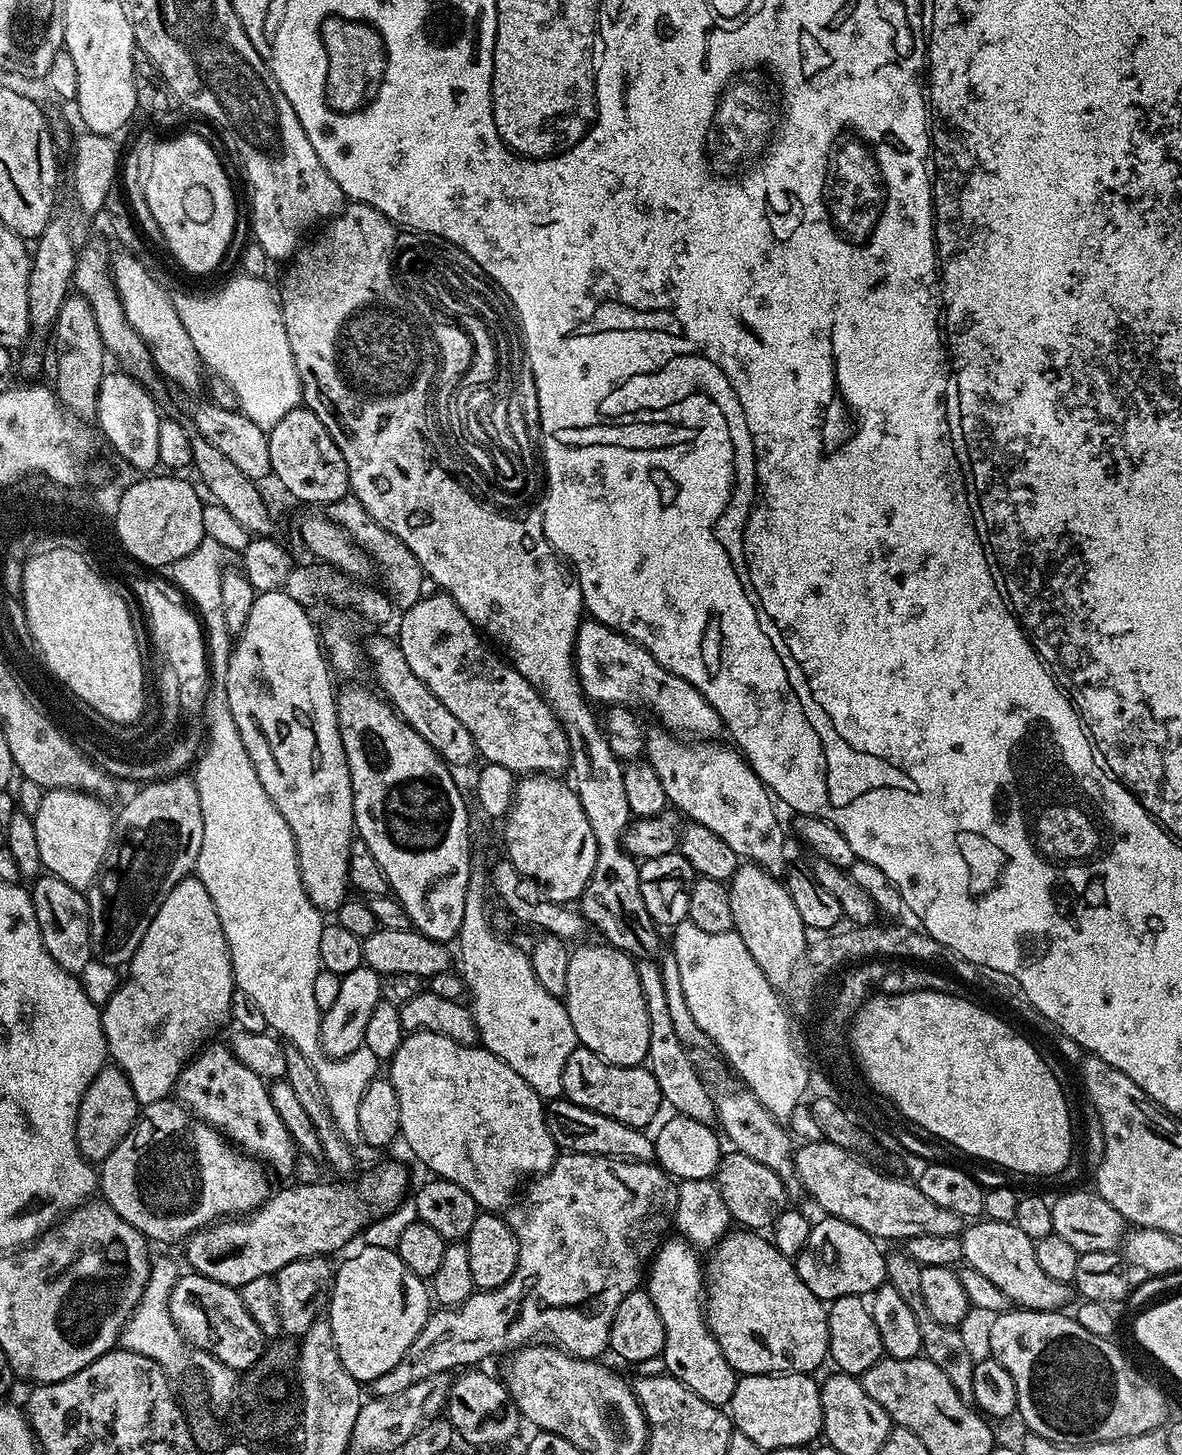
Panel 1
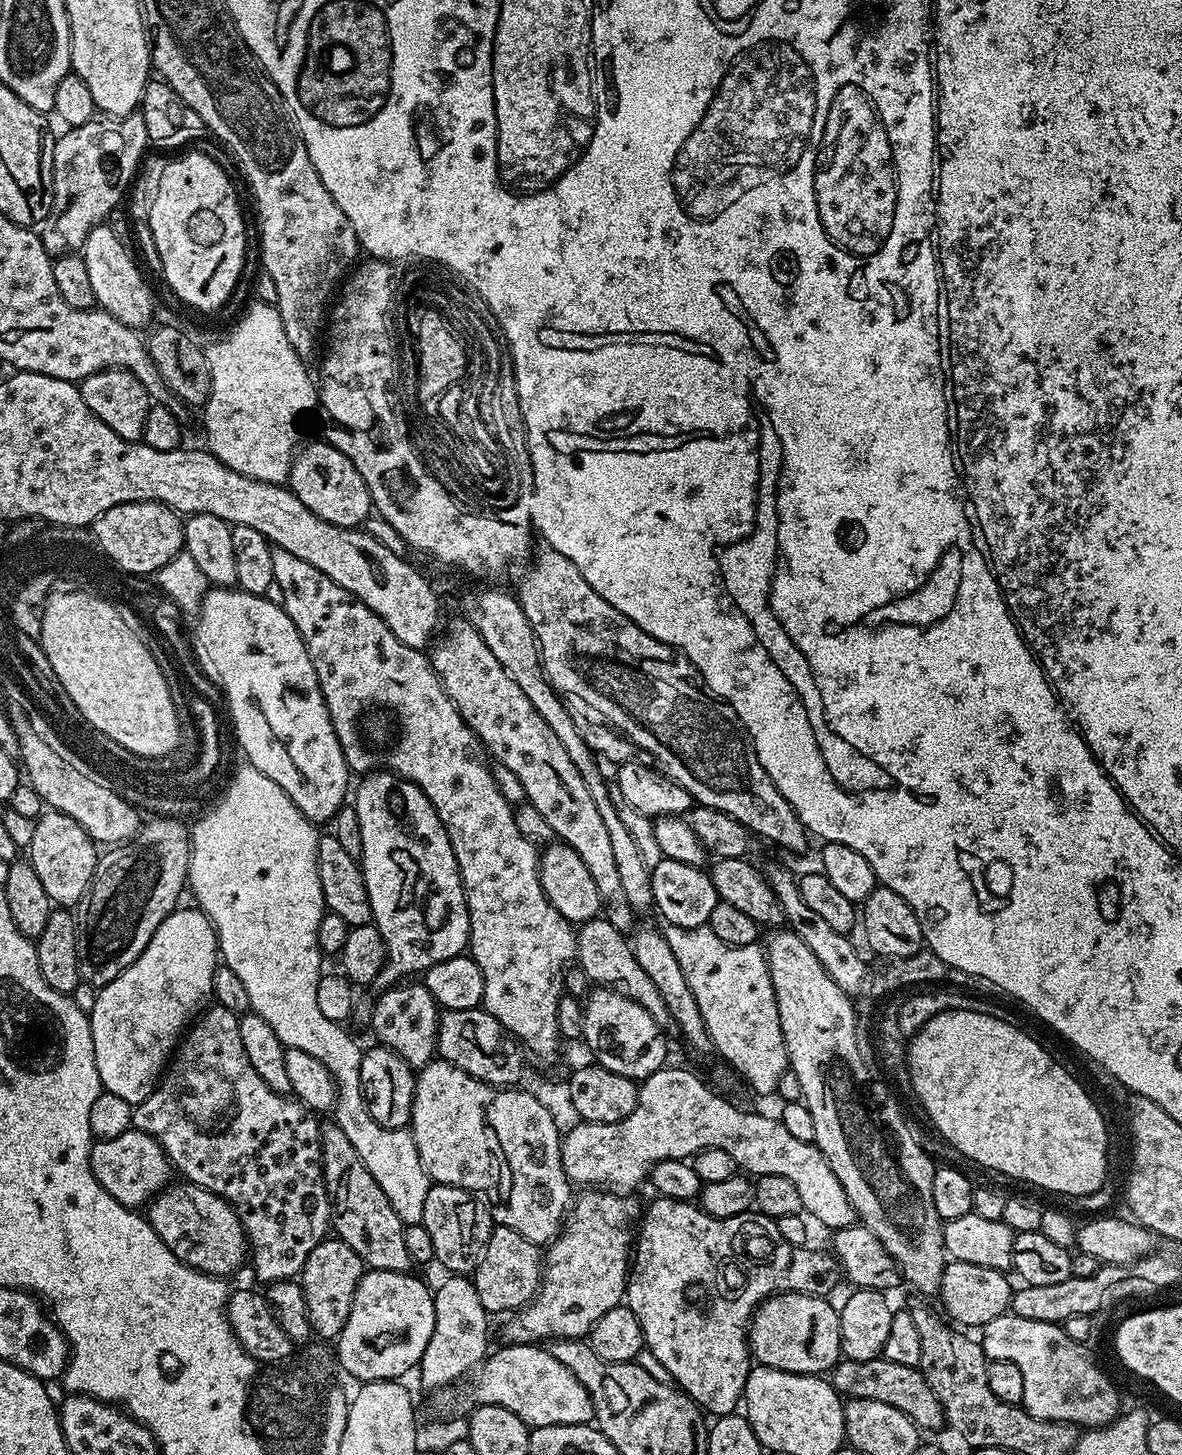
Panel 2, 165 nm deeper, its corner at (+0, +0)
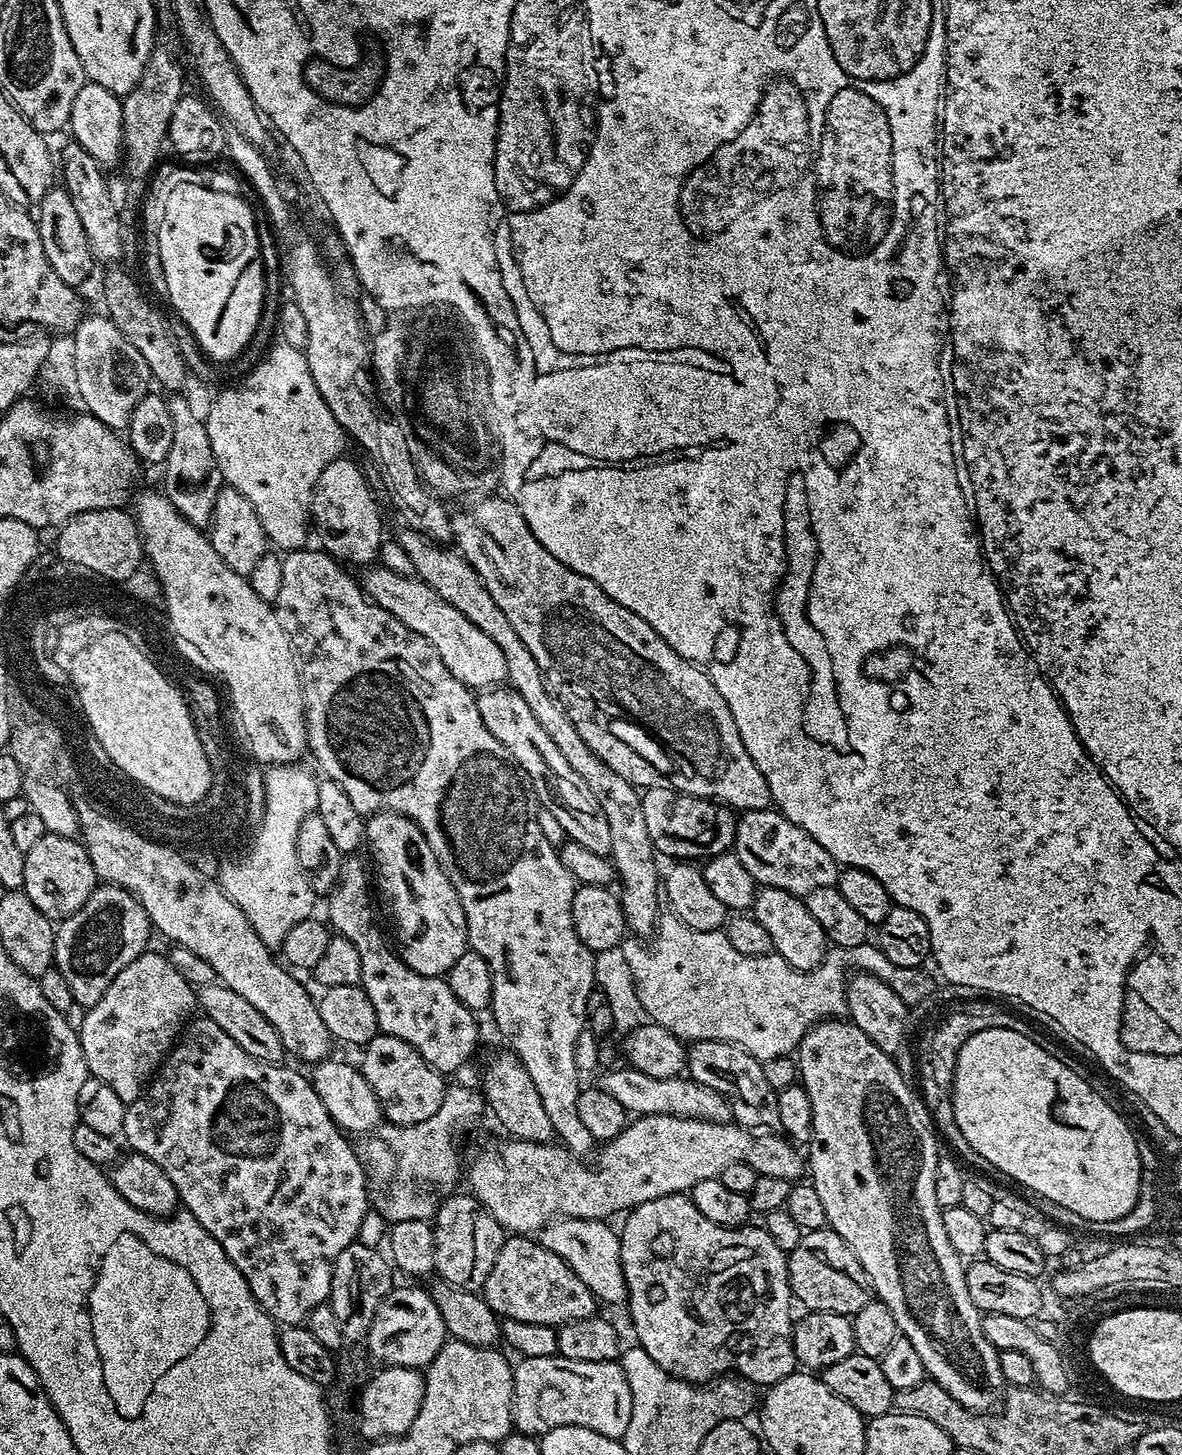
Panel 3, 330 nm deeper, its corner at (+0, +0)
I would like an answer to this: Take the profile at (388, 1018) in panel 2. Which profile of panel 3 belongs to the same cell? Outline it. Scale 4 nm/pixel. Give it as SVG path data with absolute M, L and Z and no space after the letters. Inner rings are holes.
M360 858L343 861L339 881L327 893L327 923L334 929L335 935L354 942L358 949L358 958L362 958L360 984L366 994L370 994L370 1002L374 1002L374 1014L378 1014L380 1032L402 1038L402 1042L410 1042L410 1046L414 1046L414 1050L418 1050L418 1054L422 1054L422 1058L434 1070L442 1074L454 1074L473 1059L477 1013L462 1006L462 1002L454 998L454 990L450 990L444 976L423 976L406 966L376 921L372 896L368 893L370 872L366 864L364 869L363 862L356 859Z

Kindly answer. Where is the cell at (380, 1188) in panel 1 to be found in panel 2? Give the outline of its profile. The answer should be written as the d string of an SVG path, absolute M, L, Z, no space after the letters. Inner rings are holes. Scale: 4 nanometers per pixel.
M176 1182L165 1188L147 1205L146 1219L148 1225L154 1230L154 1234L158 1234L162 1242L166 1242L166 1246L181 1262L208 1276L231 1277L231 1272L238 1271L243 1264L245 1267L249 1259L248 1236L244 1233L244 1227L238 1218L236 1209L231 1204L227 1204L218 1194L200 1188L196 1184Z

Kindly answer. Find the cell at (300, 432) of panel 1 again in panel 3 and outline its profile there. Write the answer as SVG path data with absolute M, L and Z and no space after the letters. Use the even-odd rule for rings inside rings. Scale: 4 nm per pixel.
M347 458L335 460L325 466L322 474L318 474L310 520L315 531L316 528L320 531L319 547L345 565L368 566L379 557L380 541L385 535L380 508L372 497L372 488L363 470L354 461Z

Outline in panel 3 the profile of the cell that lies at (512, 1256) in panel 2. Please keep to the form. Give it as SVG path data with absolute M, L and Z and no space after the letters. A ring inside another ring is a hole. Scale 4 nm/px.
M512 1234L507 1237L498 1250L498 1258L494 1261L494 1270L490 1270L490 1278L486 1278L482 1289L482 1297L493 1309L496 1315L505 1320L517 1320L518 1322L538 1322L539 1324L550 1324L559 1326L569 1324L582 1318L590 1318L597 1315L598 1301L596 1295L550 1250L542 1247L539 1239L529 1238L524 1234Z

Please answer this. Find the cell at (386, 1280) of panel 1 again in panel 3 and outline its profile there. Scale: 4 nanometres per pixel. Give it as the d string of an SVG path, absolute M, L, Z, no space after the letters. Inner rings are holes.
M396 1286L374 1314L374 1322L368 1331L366 1352L380 1366L424 1370L436 1357L445 1339L443 1316L431 1295L425 1289L423 1292L420 1288Z

